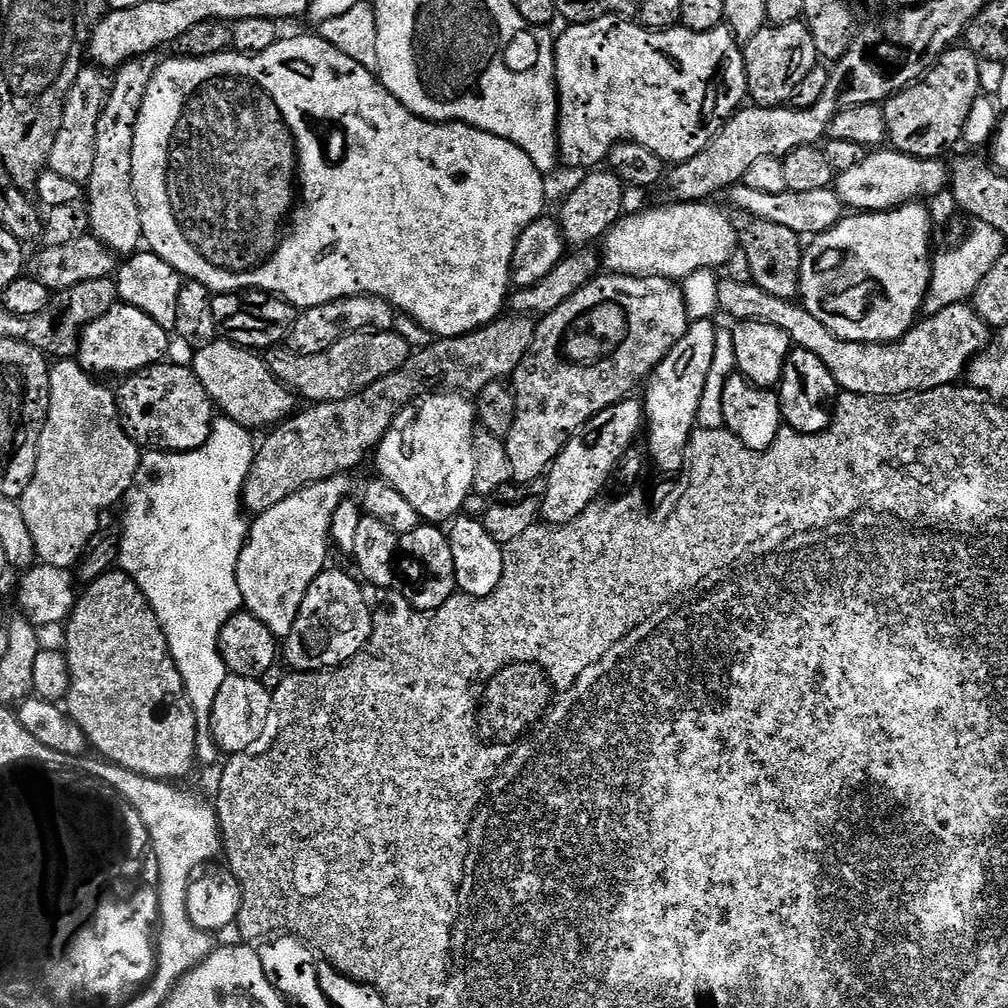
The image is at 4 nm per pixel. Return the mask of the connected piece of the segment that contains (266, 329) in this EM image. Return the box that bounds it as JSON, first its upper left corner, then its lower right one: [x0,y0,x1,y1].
[211,292,298,350]

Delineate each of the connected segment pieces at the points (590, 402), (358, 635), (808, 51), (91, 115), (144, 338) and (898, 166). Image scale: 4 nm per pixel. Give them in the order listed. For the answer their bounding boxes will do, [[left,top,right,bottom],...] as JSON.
[[504,275,689,485],[282,568,374,672],[742,20,818,108],[48,66,112,185],[76,302,169,375],[834,150,950,212]]

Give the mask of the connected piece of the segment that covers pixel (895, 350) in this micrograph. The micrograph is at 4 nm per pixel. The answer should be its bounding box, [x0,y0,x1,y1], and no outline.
[718,278,990,396]

